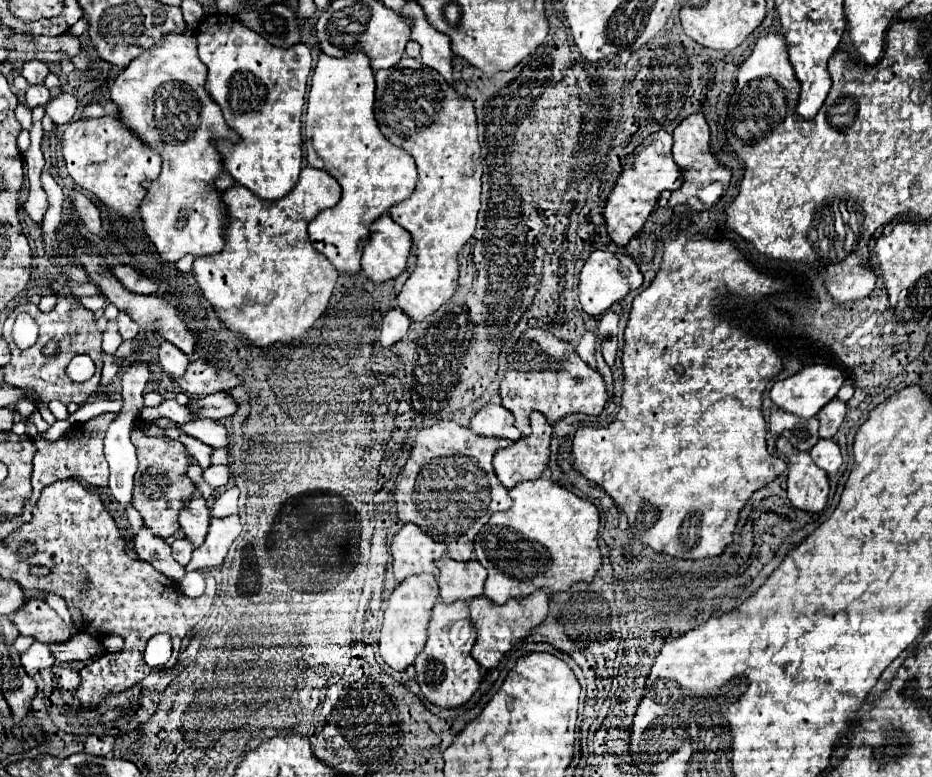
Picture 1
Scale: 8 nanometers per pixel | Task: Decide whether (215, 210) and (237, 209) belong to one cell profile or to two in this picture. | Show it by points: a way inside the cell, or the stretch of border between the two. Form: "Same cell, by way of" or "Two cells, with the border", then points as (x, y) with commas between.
Two cells, with the border (196, 258), (217, 254), (224, 249), (229, 216), (226, 203), (222, 200), (223, 191)

